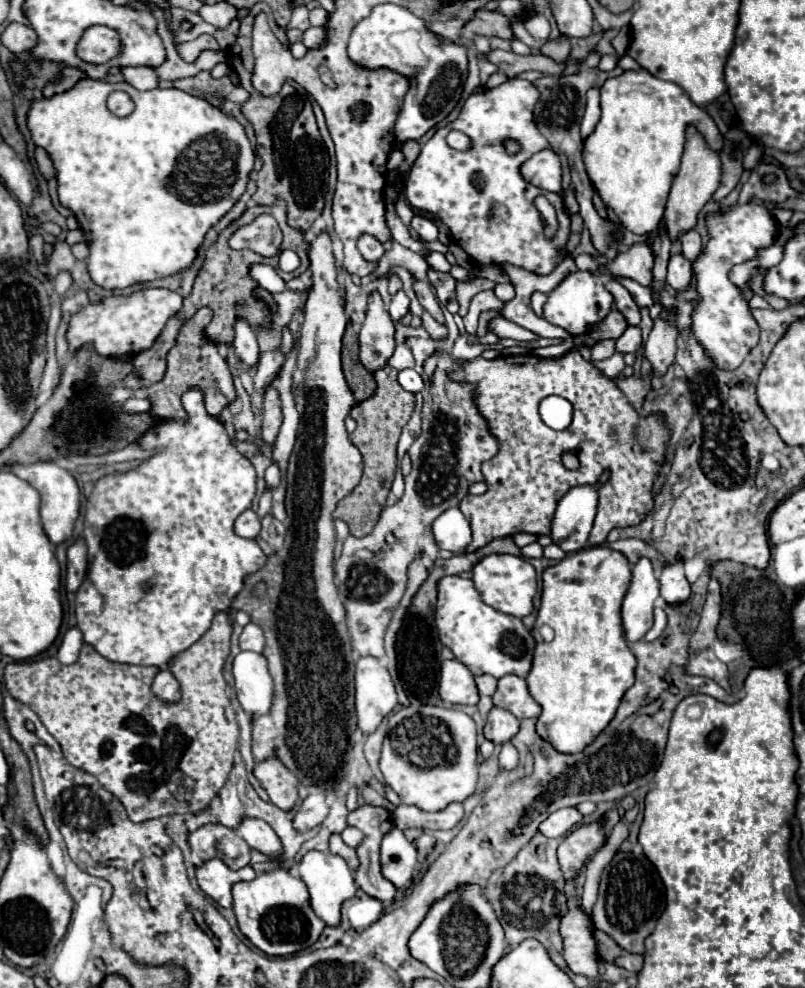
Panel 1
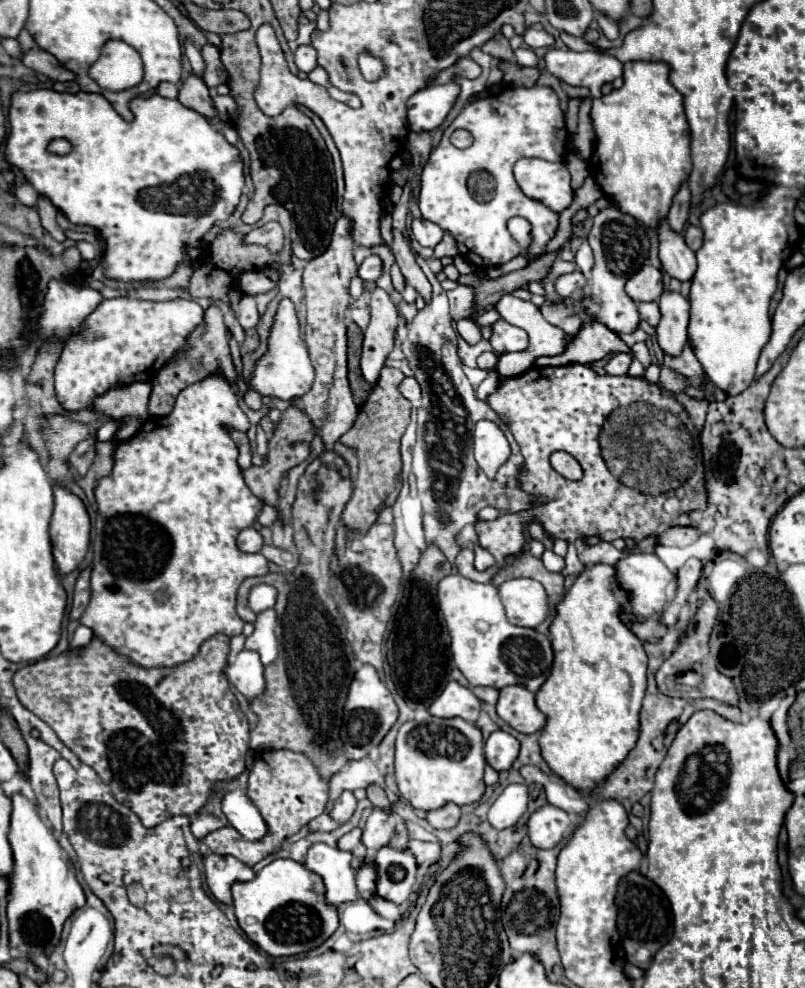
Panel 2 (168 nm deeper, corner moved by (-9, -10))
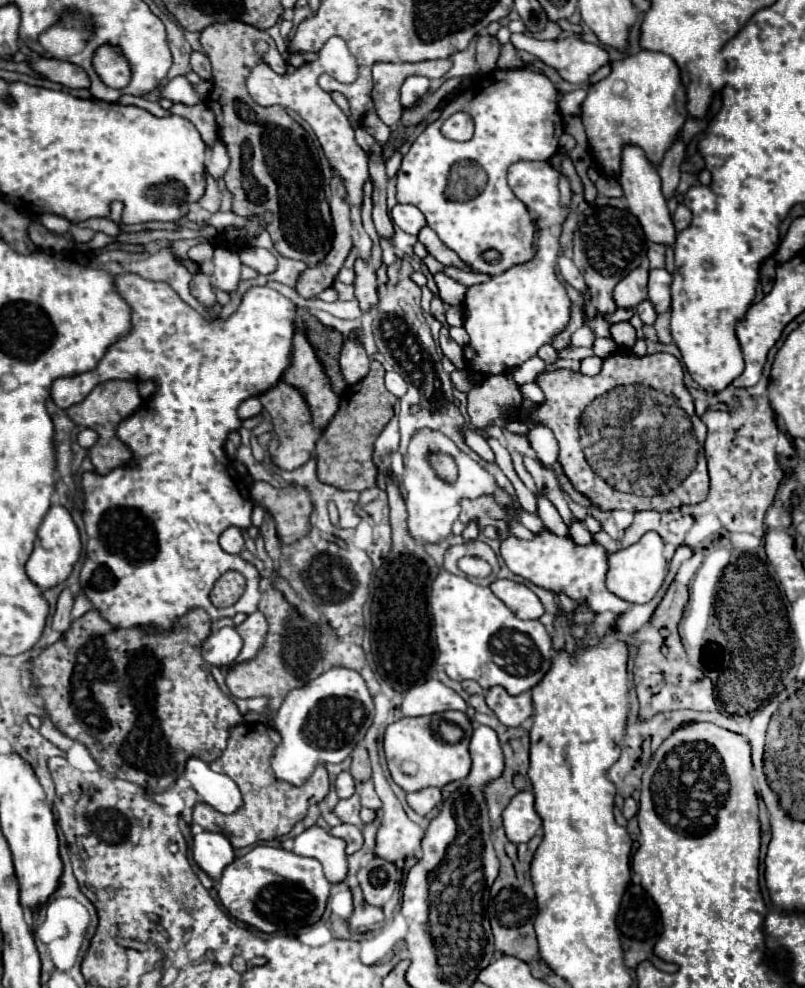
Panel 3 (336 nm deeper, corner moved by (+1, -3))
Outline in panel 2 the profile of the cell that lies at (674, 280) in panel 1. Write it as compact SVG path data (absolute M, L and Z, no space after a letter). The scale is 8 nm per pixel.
M668 218L658 220L658 240L660 240L660 262L662 268L680 282L690 280L696 272L696 254L686 246L684 236L674 232L668 224Z

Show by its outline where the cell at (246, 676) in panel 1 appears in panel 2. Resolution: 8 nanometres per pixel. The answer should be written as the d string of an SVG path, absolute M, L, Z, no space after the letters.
M242 650L238 656L228 662L224 668L224 674L228 682L240 690L248 700L260 696L264 692L264 666L260 662L260 656L252 650Z

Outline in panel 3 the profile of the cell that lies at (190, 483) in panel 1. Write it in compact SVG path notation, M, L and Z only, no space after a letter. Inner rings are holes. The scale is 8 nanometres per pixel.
M118 275L114 277L114 289L130 305L130 331L108 347L96 369L54 379L50 397L60 409L68 409L70 405L80 403L98 383L123 379L156 379L158 391L152 399L142 403L146 409L138 409L120 423L118 439L130 449L130 463L116 467L106 475L86 471L80 479L86 497L84 523L88 533L86 559L80 571L80 591L92 601L92 607L102 619L118 629L150 625L160 633L168 633L178 617L184 617L196 607L202 607L212 621L234 617L238 611L248 615L258 609L260 575L256 567L240 555L226 553L220 547L218 537L232 525L242 529L250 527L254 503L246 481L224 453L224 441L230 431L240 429L242 419L236 413L238 405L256 393L262 395L276 387L282 373L292 365L296 305L276 289L252 287L228 321L208 321L184 303L166 283L146 281L138 275ZM226 571L238 571L246 577L246 593L238 605L218 609L210 601L210 591Z

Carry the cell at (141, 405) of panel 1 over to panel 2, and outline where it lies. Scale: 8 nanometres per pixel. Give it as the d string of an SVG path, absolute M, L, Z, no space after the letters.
M106 420L106 422L98 428L96 438L98 438L100 442L112 442L114 432L116 432L116 428L118 428L118 424L120 424L120 422L116 422L116 420Z

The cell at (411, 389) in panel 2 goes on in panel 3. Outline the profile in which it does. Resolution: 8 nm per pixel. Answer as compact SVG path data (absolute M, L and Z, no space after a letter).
M386 373L386 389L392 393L392 395L396 395L396 397L402 397L404 393L406 393L406 389L408 389L408 385L406 385L406 381L398 375L398 373Z

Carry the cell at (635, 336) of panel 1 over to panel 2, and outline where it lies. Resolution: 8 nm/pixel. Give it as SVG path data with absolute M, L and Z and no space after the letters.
M614 354L614 358L608 360L608 364L604 366L606 374L612 374L612 376L620 376L620 374L626 374L628 372L628 366L630 366L630 360L632 360L632 354Z

